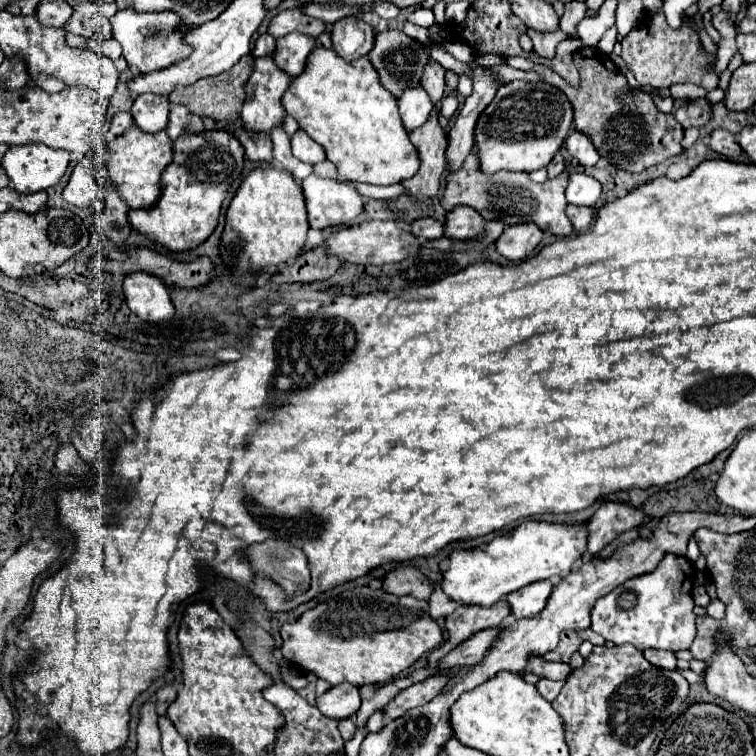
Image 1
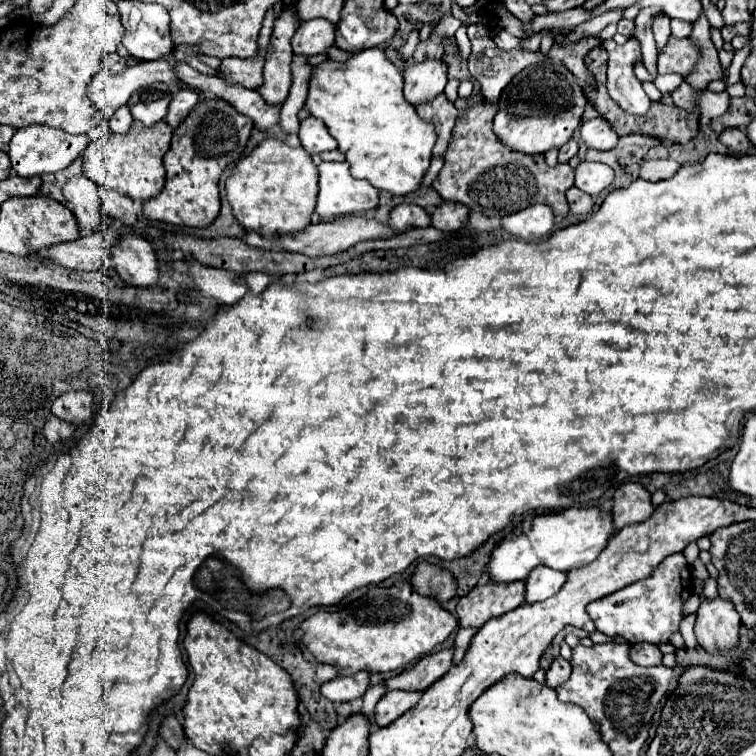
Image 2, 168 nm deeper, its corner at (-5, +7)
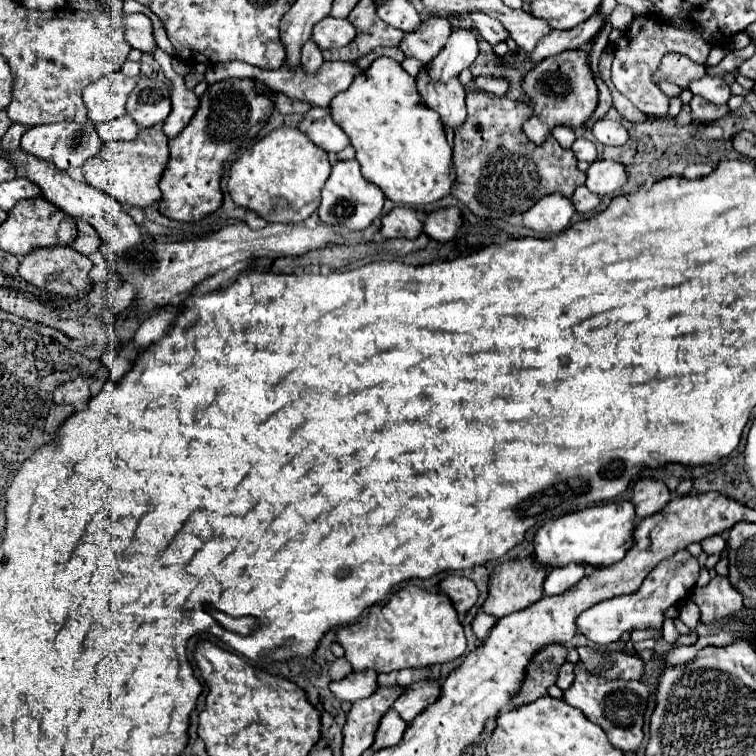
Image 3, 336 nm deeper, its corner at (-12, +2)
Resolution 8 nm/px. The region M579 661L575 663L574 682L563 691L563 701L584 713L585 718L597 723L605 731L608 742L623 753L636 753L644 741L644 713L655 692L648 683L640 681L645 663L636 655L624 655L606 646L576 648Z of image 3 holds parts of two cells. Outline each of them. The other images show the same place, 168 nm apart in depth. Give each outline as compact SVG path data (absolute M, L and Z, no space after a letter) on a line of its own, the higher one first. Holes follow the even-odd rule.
M579 646L576 651L588 671L605 679L640 680L644 675L645 663L638 654L624 655L606 646Z
M579 660L575 663L574 682L563 691L563 701L584 713L585 718L597 723L605 731L608 742L623 753L636 753L644 741L644 713L655 692L650 691L648 683L640 680L605 679L594 675Z

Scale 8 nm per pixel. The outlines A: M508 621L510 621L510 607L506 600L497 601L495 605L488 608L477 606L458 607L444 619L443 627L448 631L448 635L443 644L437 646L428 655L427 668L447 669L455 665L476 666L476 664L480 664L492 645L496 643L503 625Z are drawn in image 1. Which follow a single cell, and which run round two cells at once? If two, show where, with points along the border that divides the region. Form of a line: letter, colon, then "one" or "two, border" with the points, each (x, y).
A: two, border (502, 626), (492, 626), (475, 632), (450, 650), (438, 662), (438, 667)

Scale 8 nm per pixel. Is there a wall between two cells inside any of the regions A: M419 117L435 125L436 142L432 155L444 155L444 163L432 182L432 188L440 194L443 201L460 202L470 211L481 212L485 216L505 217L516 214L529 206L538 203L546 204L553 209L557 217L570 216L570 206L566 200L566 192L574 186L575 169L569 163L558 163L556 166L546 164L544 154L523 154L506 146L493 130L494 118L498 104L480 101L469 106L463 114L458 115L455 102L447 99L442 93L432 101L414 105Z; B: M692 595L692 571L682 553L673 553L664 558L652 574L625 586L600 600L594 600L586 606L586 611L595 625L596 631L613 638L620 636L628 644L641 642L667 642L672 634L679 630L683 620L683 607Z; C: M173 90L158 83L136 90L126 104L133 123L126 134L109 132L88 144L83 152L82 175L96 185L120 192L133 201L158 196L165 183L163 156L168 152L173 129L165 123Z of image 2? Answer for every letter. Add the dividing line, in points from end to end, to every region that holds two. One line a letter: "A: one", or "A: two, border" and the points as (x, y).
A: two, border (458, 115), (452, 127), (444, 154)
B: one
C: two, border (163, 120), (160, 119), (151, 125), (134, 121)

